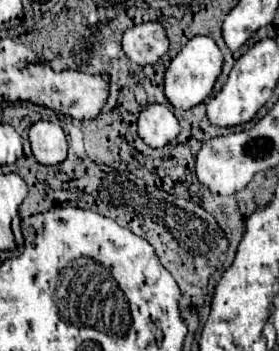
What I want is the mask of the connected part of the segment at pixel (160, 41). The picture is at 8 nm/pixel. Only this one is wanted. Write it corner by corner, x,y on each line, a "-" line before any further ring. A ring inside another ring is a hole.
141,23
125,31
123,51
137,65
157,63
169,49
169,39
159,23

